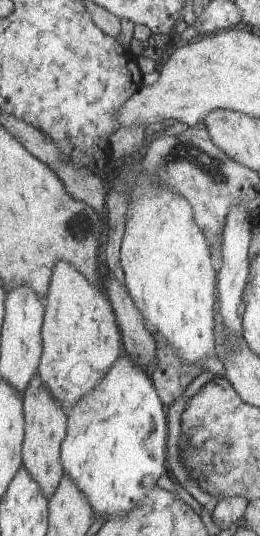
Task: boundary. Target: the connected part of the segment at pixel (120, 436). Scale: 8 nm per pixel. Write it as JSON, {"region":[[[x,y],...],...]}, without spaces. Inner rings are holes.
{"region":[[[123,354],[109,368],[107,375],[74,408],[70,409],[69,428],[61,448],[65,474],[70,475],[85,492],[95,513],[107,514],[107,519],[125,515],[144,504],[156,487],[158,478],[167,473],[168,414],[160,393],[156,390],[151,371],[137,365],[128,354]]]}

